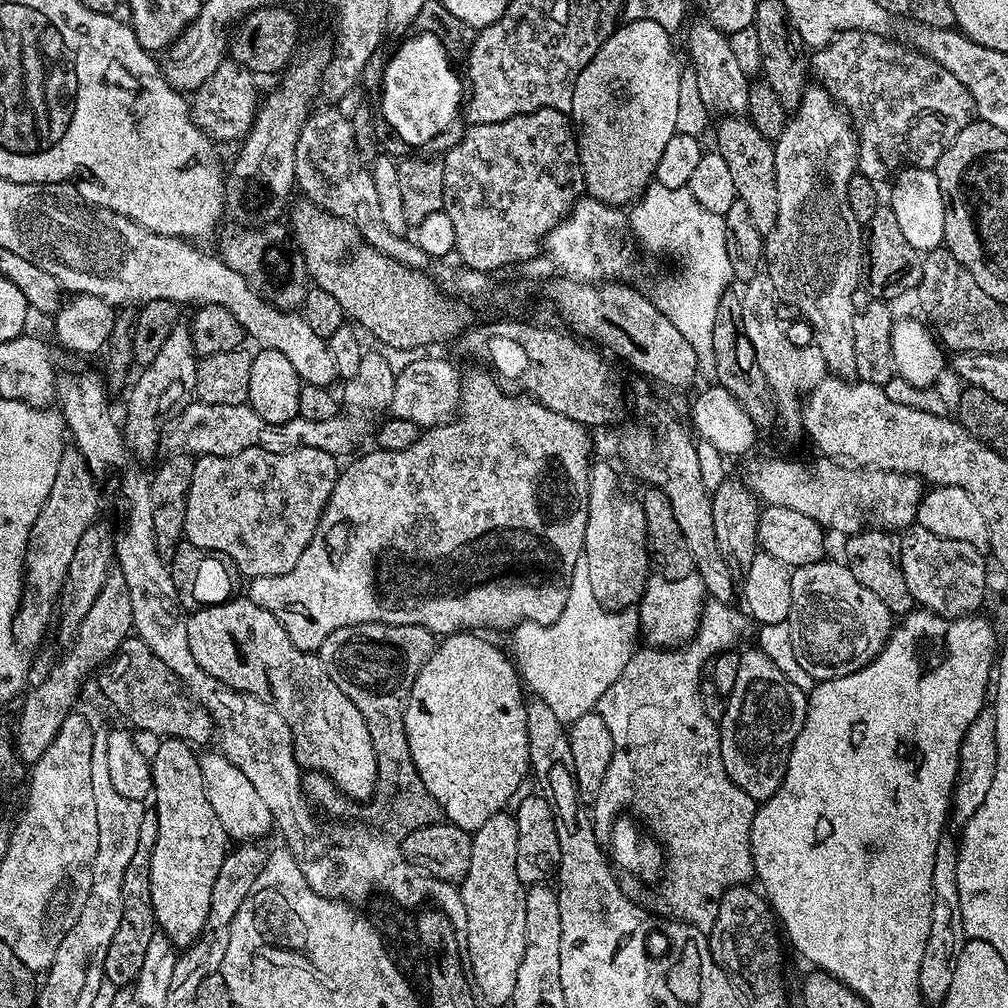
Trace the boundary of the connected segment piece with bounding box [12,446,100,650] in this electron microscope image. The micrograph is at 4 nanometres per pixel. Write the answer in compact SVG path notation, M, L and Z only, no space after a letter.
M65 447L60 453L54 486L50 486L48 500L40 507L38 518L28 535L28 549L24 555L24 594L12 623L12 633L21 649L34 647L43 638L51 618L53 621L54 607L65 587L74 550L78 550L78 541L84 531L97 519L100 494L96 484L97 477L92 475L79 449Z

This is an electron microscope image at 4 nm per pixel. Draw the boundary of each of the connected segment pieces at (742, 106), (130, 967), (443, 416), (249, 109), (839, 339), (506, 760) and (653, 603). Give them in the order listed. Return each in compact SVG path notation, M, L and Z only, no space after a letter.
M707 22L696 24L688 32L688 56L695 69L699 93L709 113L717 117L734 116L748 111L748 85L750 76L738 66L737 55L731 49L729 37Z
M145 811L142 831L138 834L138 846L126 866L126 874L122 874L122 922L118 922L118 930L114 930L114 938L110 941L110 950L106 950L104 979L116 990L135 985L138 970L142 970L142 962L146 958L146 949L150 947L150 938L154 938L158 930L154 906L150 902L150 854L157 838L156 813Z
M428 356L425 360L412 360L404 369L396 372L396 385L390 405L391 415L406 418L406 422L419 424L427 430L438 424L447 424L457 415L460 406L461 369L456 369L440 356Z
M225 58L214 70L214 74L201 88L197 88L190 100L192 118L213 142L220 140L243 141L258 111L258 96L256 100L257 77L249 68L244 68L231 58Z
M809 86L804 90L804 97L801 98L799 106L794 110L794 115L789 119L788 125L782 130L782 134L774 142L774 174L776 175L776 185L778 186L778 218L774 230L767 233L764 241L764 264L766 265L766 275L770 282L774 282L774 290L781 301L784 300L792 308L797 308L802 315L808 319L808 324L812 327L812 332L816 335L814 346L826 358L826 366L829 373L841 378L852 378L856 376L856 367L854 366L854 318L858 311L856 304L856 287L862 284L862 265L866 260L866 240L862 235L862 226L858 218L854 218L854 210L850 210L850 198L848 197L848 183L850 178L857 175L858 150L860 142L856 134L856 129L851 120L848 119L848 113L837 104L835 98L826 91L823 86Z
M469 630L466 632L454 632L451 636L445 636L437 643L436 653L420 667L420 672L416 675L416 681L412 687L412 693L406 706L404 721L406 722L406 738L410 742L410 754L422 782L426 782L426 790L434 794L434 802L438 802L443 819L447 823L458 826L467 832L477 832L494 814L505 811L509 807L508 799L520 788L520 783L530 772L528 763L528 739L526 738L526 692L522 687L520 674L516 670L515 663L510 659L509 653L500 648L495 648L488 640L483 640L480 634Z
M659 572L649 575L647 586L636 606L640 633L651 647L672 648L687 643L700 627L700 616L706 603L707 592L699 575L693 572L686 578L666 579Z

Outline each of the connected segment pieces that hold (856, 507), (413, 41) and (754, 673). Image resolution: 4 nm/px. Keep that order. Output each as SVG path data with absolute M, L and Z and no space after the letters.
M819 458L812 465L795 464L792 460L752 460L747 461L743 483L747 491L755 494L765 505L786 506L786 510L798 510L806 518L814 518L825 529L833 528L847 538L855 532L879 530L899 533L916 524L916 511L926 491L919 476L909 476L906 472L878 472L875 470L857 470L845 466L831 458Z
M424 33L412 36L395 50L384 68L380 110L404 143L422 146L446 131L456 116L459 117L464 102L464 82L450 62L449 49L437 36Z
M752 646L740 652L738 679L726 699L725 717L718 723L726 774L754 802L769 800L784 780L790 750L806 722L807 695Z

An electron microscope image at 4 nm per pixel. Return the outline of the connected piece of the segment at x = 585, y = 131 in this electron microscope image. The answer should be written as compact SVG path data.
M629 20L617 27L578 74L570 119L584 167L584 187L593 200L628 206L653 183L658 158L678 122L682 64L672 49L672 39L658 22Z

